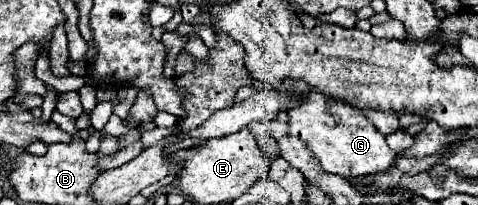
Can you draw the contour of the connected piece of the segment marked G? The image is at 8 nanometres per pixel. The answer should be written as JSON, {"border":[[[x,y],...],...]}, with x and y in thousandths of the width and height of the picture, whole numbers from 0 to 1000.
{"border":[[[644,454],[623,532],[603,541],[603,649],[623,668],[665,776],[682,844],[703,844],[724,873],[757,873],[808,834],[828,746],[808,707],[803,659],[749,532],[720,493],[682,493],[674,454]]]}

